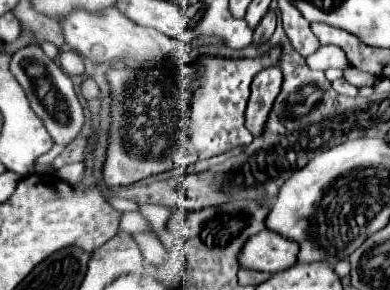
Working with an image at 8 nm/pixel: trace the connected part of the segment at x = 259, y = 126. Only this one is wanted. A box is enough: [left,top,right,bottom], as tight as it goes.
[245,68,283,138]

